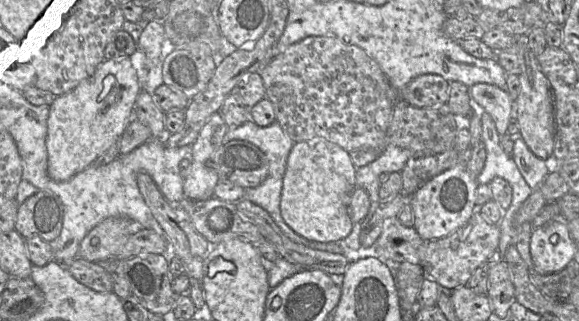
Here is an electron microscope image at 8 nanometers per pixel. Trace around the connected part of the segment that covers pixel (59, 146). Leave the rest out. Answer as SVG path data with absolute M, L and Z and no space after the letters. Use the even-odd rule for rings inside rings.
M105 55L98 63L93 75L80 81L64 94L52 95L47 119L47 173L55 181L71 179L91 165L112 143L119 141L134 116L134 104L141 91L137 71L131 56Z

